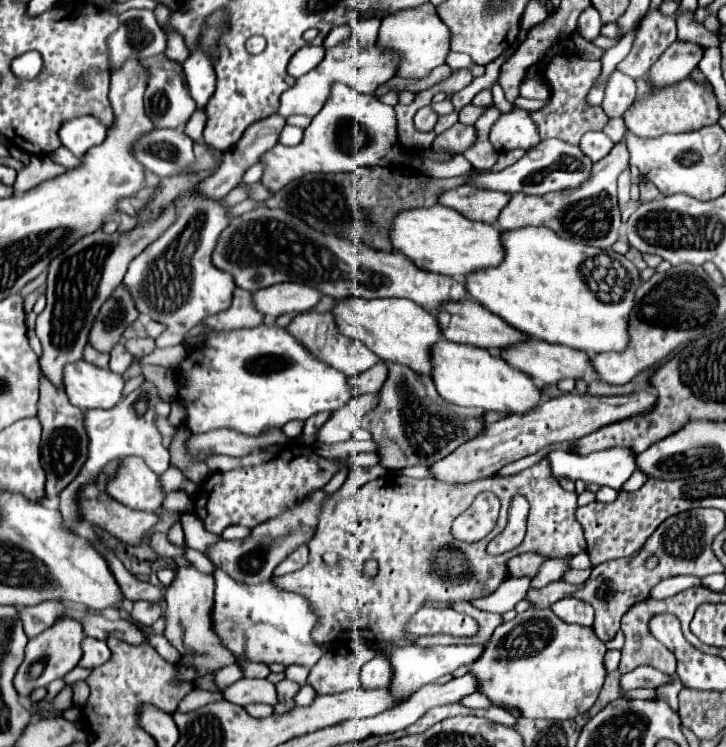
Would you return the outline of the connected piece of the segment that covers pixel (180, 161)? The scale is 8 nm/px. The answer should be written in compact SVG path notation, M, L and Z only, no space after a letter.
M152 129L132 147L132 155L152 173L170 177L182 173L192 161L194 141L178 129Z

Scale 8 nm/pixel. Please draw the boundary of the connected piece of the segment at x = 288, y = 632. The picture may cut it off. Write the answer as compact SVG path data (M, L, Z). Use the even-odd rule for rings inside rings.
M216 569L214 579L214 631L222 639L224 647L232 651L234 657L246 657L250 661L266 665L296 663L310 669L324 655L324 651L316 647L316 643L310 637L317 617L304 597L274 589L272 581L266 581L262 585L238 585L238 581L226 577L220 569Z

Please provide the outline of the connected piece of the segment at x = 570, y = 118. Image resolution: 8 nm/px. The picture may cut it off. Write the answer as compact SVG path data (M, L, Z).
M574 53L564 55L564 59L552 59L546 65L544 79L552 87L550 105L546 105L540 111L530 113L540 129L540 139L556 137L556 139L562 139L566 143L578 145L580 137L586 131L602 131L604 129L604 125L608 123L606 113L600 107L586 103L586 95L588 95L590 87L594 85L594 81L598 79L598 75L600 75L600 61L588 61L588 59L582 59Z

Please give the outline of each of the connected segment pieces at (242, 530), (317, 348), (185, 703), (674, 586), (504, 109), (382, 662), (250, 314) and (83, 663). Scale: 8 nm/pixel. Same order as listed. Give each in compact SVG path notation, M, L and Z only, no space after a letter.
M230 525L222 531L222 539L246 539L250 535L250 529L242 525Z
M300 313L294 317L294 321L286 327L286 331L296 337L302 345L306 345L306 349L318 357L322 363L334 367L336 371L344 373L348 379L350 377L358 377L360 373L368 371L370 367L374 367L380 359L370 351L366 349L364 345L356 343L356 341L350 341L348 337L342 337L334 325L334 317L330 313Z
M192 689L178 705L178 711L180 713L186 713L186 711L194 711L194 709L200 709L202 705L206 703L214 703L214 701L222 701L224 695L218 691L204 691L204 689Z
M672 577L672 579L666 579L666 581L660 581L654 589L652 589L652 593L650 593L650 597L656 597L656 599L664 599L664 597L670 597L670 595L676 595L676 593L680 593L680 591L684 591L684 589L688 589L688 587L698 587L702 581L698 579L698 577Z
M496 81L491 88L492 95L493 95L493 101L496 104L496 107L502 113L508 113L508 112L512 111L514 106L505 100L503 90L497 82L498 81Z
M376 655L370 663L366 663L362 667L362 685L366 689L380 689L380 687L386 687L390 685L390 677L392 677L392 671L390 671L390 663L384 655Z
M236 289L228 313L218 313L214 317L208 317L204 325L212 327L214 331L230 331L230 329L258 327L262 321L264 317L254 309L254 305L250 305L250 293L244 289Z
M86 637L82 641L82 659L80 659L80 667L88 667L94 669L102 663L106 663L110 659L110 649L106 645L106 641L102 639L94 639L94 637Z

